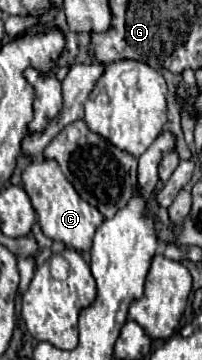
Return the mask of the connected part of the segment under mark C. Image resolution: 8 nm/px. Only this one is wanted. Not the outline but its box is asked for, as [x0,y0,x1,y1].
[23,160,103,252]

